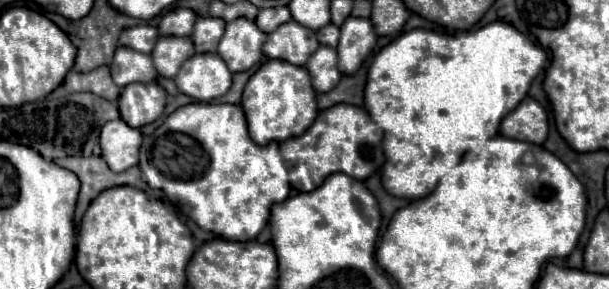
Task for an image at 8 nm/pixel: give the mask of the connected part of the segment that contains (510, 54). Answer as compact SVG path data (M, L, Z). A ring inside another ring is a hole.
M503 21L453 35L413 29L385 45L373 57L363 95L367 113L385 131L383 187L395 197L425 197L441 177L441 155L451 151L461 157L481 145L469 141L495 137L503 117L525 99L545 63L545 49Z

